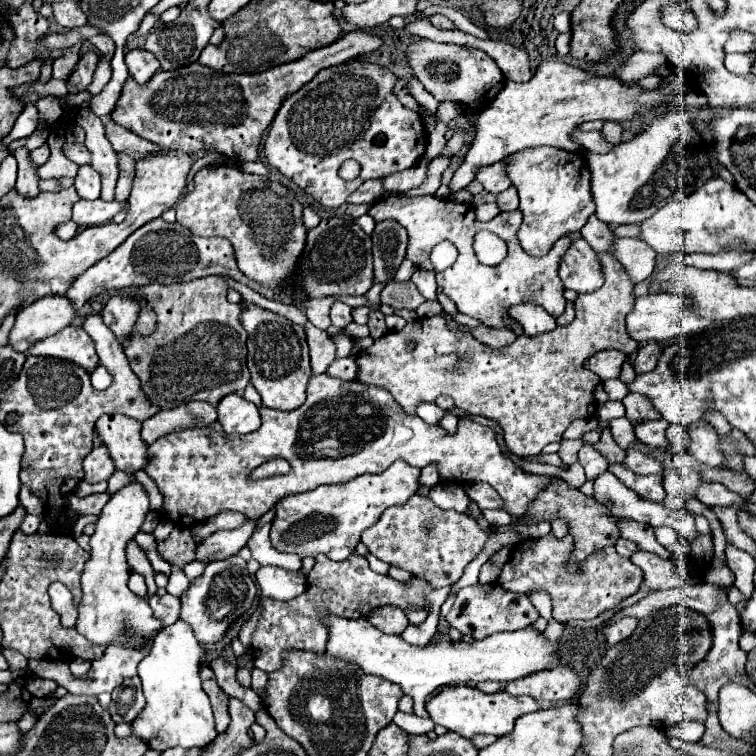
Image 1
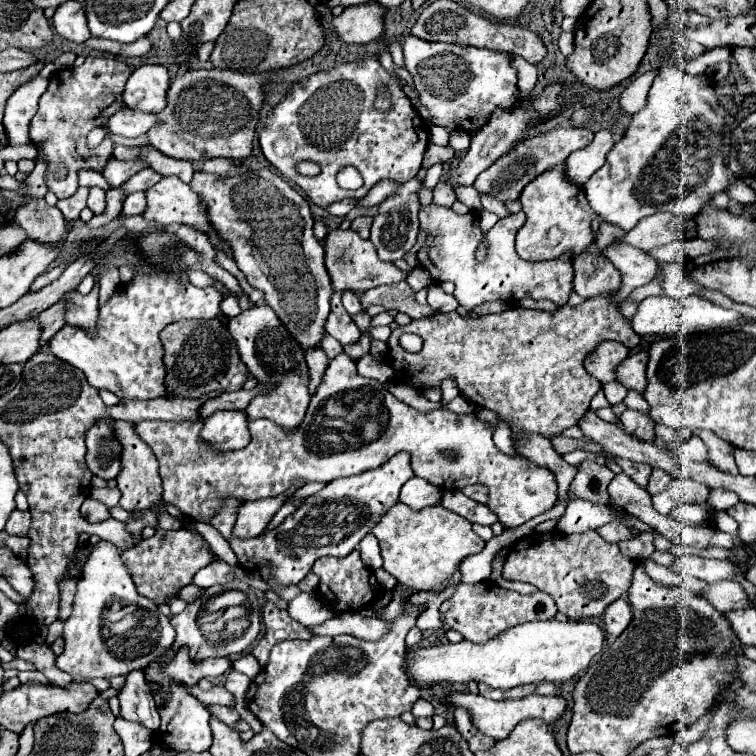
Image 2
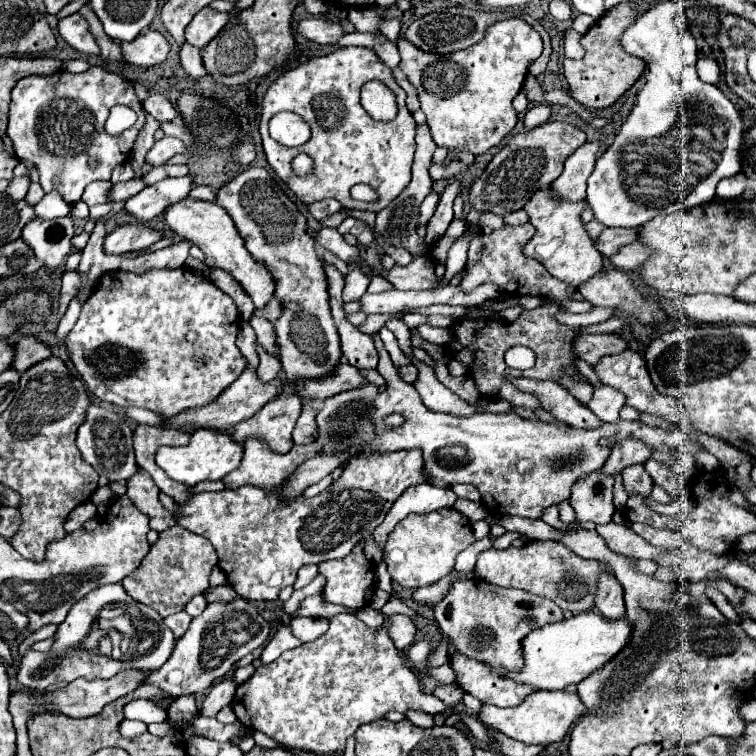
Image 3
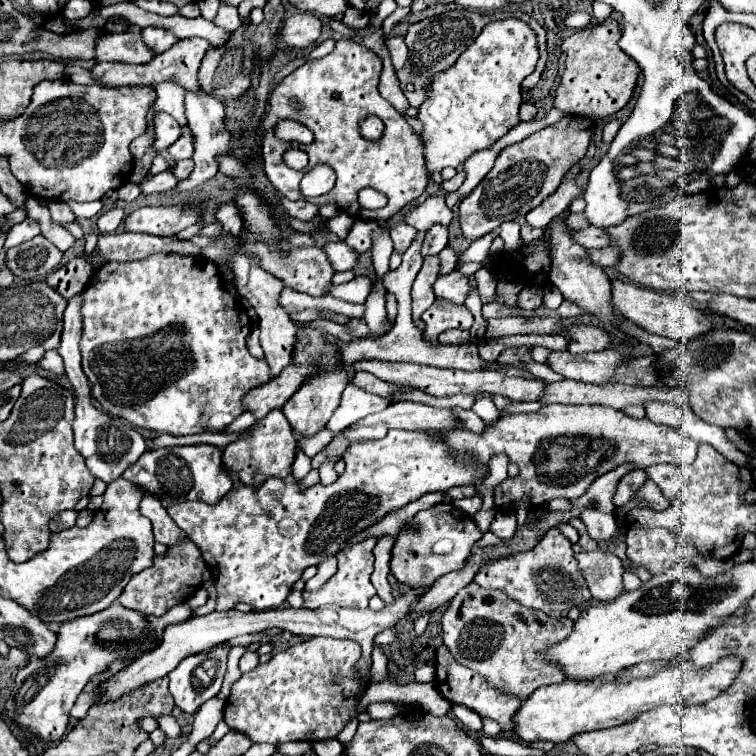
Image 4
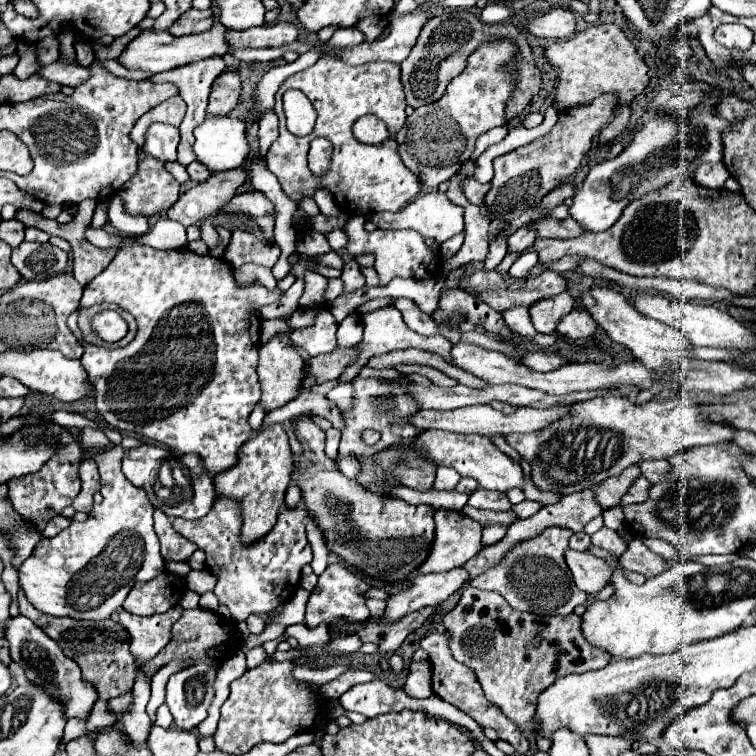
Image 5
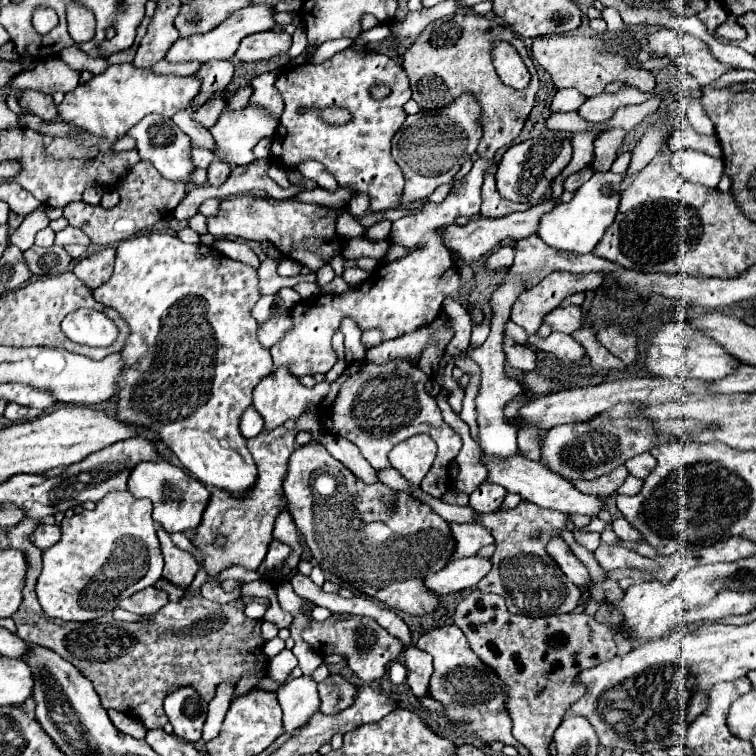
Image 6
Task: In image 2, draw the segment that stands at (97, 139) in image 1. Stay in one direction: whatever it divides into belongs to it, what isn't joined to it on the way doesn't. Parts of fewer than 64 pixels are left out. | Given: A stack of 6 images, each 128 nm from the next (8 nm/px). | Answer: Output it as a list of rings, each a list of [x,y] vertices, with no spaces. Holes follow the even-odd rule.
[[[110,158],[108,166],[104,168],[104,178],[116,188],[122,182],[126,182],[130,176],[134,176],[136,172],[140,172],[144,166],[144,160],[130,160],[130,162],[118,162],[116,158]]]

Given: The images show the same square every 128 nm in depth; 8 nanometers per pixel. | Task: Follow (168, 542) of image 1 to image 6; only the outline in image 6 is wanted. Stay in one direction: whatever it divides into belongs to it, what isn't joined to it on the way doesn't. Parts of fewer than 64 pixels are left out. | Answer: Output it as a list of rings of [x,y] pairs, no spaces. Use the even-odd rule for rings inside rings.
[[[144,588],[136,594],[132,594],[130,598],[120,600],[120,608],[128,610],[132,614],[138,616],[152,616],[154,612],[158,612],[164,604],[168,604],[168,596],[156,588]]]

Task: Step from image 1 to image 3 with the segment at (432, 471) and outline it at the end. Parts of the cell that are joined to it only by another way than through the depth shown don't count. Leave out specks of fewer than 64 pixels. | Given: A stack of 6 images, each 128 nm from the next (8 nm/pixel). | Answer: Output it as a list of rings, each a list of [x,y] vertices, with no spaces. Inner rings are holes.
[[[418,484],[418,488],[414,486],[404,496],[400,496],[400,502],[396,502],[396,506],[390,508],[388,516],[384,518],[384,522],[376,528],[376,532],[372,536],[380,544],[380,550],[384,550],[384,544],[386,544],[388,536],[392,534],[394,526],[400,520],[404,520],[408,514],[412,514],[412,512],[432,512],[432,510],[438,510],[442,506],[452,506],[454,502],[456,502],[456,494],[452,492],[452,488]]]

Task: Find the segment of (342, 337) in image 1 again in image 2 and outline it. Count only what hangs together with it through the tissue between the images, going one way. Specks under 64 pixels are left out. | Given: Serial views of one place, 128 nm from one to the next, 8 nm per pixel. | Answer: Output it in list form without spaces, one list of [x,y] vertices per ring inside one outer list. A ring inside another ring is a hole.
[[[336,356],[318,388],[318,392],[310,400],[310,408],[300,428],[294,434],[286,434],[270,420],[254,420],[252,422],[252,440],[244,450],[238,452],[210,452],[206,444],[200,440],[202,422],[140,422],[134,426],[134,432],[148,442],[160,464],[162,478],[162,500],[174,504],[182,510],[186,518],[198,518],[200,522],[208,522],[212,514],[222,506],[224,496],[236,496],[244,502],[272,498],[286,492],[292,486],[294,478],[302,478],[304,482],[332,482],[334,478],[360,474],[372,468],[382,466],[388,458],[398,452],[412,454],[414,474],[428,480],[430,484],[442,490],[458,490],[470,484],[484,484],[488,488],[488,508],[500,518],[506,528],[516,528],[530,518],[550,510],[556,496],[556,476],[552,470],[534,464],[526,456],[508,456],[500,452],[492,442],[492,426],[480,420],[474,414],[454,414],[446,408],[436,408],[432,412],[420,412],[396,396],[392,396],[380,382],[364,378],[358,374],[350,356]]]

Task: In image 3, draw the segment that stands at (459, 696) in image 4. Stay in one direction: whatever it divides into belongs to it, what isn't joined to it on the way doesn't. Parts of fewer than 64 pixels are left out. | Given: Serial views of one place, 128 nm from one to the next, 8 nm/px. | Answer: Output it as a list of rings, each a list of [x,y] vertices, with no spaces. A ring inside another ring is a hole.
[[[456,650],[450,654],[450,666],[454,668],[462,692],[472,694],[484,704],[518,706],[530,692],[534,692],[532,686],[522,686],[508,678],[496,676],[496,672],[488,666],[476,664],[476,660],[470,660]]]

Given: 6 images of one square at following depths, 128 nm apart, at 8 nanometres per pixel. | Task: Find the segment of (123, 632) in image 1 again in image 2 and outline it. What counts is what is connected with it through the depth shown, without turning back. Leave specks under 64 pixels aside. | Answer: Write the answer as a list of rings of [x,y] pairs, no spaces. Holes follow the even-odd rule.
[[[100,540],[90,556],[90,560],[84,566],[84,576],[78,582],[76,588],[76,596],[74,596],[74,604],[72,604],[72,614],[70,618],[64,622],[64,652],[56,658],[56,666],[62,672],[68,672],[72,676],[82,676],[82,678],[108,678],[108,676],[126,676],[134,670],[144,672],[144,668],[148,668],[148,664],[152,664],[152,660],[156,660],[156,656],[160,656],[160,652],[164,652],[164,648],[170,648],[174,642],[174,628],[170,624],[170,620],[166,616],[158,616],[158,628],[160,628],[160,636],[156,640],[156,646],[152,646],[152,650],[147,655],[142,656],[142,662],[138,662],[140,658],[134,660],[126,660],[126,658],[118,658],[116,654],[110,654],[100,630],[102,630],[102,612],[106,610],[108,602],[112,600],[122,600],[128,604],[138,604],[142,608],[148,610],[156,610],[154,602],[150,602],[148,598],[140,596],[136,592],[136,586],[118,554],[118,548],[114,544],[108,544],[106,540]]]

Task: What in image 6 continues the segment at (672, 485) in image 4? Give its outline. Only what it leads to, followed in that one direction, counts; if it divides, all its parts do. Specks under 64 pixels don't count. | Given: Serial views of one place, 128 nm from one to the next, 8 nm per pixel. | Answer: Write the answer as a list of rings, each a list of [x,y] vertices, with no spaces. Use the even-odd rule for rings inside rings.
[[[644,452],[640,456],[634,456],[632,460],[626,460],[624,466],[628,468],[628,472],[640,480],[644,480],[656,466],[656,458],[650,452]]]

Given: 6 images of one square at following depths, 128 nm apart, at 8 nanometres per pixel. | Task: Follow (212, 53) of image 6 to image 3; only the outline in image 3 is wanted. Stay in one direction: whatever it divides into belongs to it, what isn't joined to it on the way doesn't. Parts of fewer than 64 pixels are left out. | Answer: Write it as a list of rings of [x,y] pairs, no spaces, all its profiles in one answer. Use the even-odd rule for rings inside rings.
[[[72,14],[64,20],[58,20],[58,32],[78,52],[96,54],[96,56],[100,54],[100,46],[96,42],[96,38],[92,36],[88,22],[84,22],[84,18],[80,14]]]

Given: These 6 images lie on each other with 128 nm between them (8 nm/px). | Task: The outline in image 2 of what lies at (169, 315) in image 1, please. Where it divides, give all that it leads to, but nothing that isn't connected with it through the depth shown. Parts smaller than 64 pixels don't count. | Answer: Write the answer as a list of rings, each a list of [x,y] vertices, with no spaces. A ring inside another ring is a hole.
[[[182,320],[164,328],[160,338],[166,350],[164,364],[168,370],[166,374],[168,396],[200,398],[212,390],[234,392],[244,386],[248,378],[248,368],[242,364],[236,352],[236,342],[222,320],[206,320],[206,322]]]

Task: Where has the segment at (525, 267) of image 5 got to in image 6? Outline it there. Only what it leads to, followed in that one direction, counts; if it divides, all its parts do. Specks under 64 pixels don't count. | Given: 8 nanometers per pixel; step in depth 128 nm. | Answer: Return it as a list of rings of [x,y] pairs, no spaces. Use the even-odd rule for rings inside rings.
[[[594,172],[594,176],[578,188],[578,192],[570,202],[554,206],[554,210],[550,210],[540,218],[536,234],[556,250],[590,254],[616,216],[620,196],[622,196],[622,182],[624,182],[624,174]]]

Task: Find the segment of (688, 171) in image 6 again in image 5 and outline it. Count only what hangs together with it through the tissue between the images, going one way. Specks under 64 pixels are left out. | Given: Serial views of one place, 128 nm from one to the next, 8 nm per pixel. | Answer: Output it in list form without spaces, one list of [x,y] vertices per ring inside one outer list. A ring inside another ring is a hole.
[[[723,162],[718,164],[702,164],[692,172],[692,180],[704,188],[722,188],[728,180],[728,170],[724,168]]]

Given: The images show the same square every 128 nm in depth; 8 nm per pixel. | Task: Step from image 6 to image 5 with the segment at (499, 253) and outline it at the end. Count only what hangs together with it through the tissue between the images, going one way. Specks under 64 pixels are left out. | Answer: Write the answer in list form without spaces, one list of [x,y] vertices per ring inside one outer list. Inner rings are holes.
[[[528,226],[518,228],[512,236],[508,236],[508,254],[522,254],[532,244],[534,244],[534,232]]]

